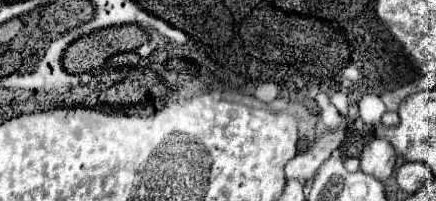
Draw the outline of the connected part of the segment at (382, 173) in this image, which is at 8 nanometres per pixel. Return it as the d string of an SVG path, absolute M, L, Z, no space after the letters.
M376 137L369 142L360 156L360 170L378 180L386 180L392 174L394 164L396 152L392 150L392 144Z

